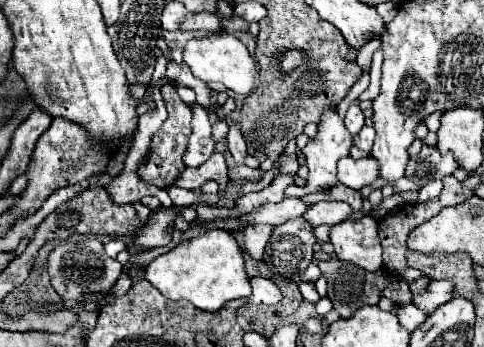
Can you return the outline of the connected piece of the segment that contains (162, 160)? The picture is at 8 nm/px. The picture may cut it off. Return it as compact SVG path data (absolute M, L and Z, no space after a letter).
M164 84L160 88L162 96L164 96L164 102L166 102L166 110L168 110L168 118L166 122L160 126L160 130L152 136L152 142L150 142L150 150L146 154L146 158L140 160L140 166L138 166L138 176L146 182L146 184L154 184L158 188L170 188L174 186L176 178L180 176L180 172L186 168L184 164L184 154L186 154L186 146L188 146L188 136L192 134L192 112L194 112L194 106L186 104L178 94L176 94L176 88L172 84Z

